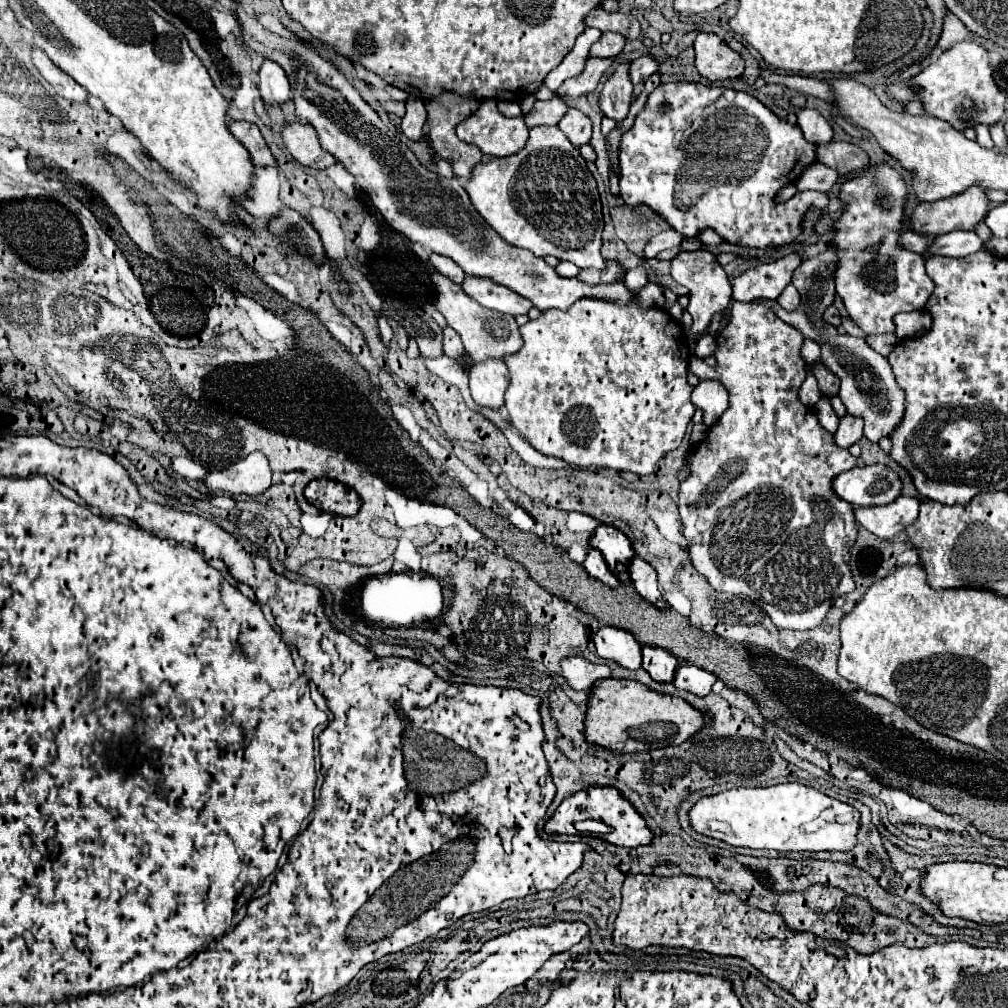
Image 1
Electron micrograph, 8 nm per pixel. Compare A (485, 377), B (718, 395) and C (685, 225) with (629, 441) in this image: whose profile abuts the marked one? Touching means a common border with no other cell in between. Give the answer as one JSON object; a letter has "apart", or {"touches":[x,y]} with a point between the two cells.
{"A":{"touches":[509,381]},"B":{"touches":[691,399]},"C":"apart"}

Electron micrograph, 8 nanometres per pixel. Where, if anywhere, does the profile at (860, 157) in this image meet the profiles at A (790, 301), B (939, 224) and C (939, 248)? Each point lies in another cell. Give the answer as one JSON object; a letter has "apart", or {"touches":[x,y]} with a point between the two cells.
{"A":"apart","B":"apart","C":"apart"}

